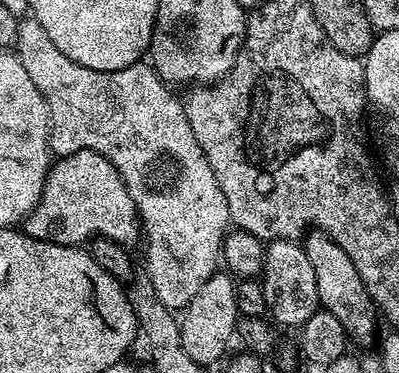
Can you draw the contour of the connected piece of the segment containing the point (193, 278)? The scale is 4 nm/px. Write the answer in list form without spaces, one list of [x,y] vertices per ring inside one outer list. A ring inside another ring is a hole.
[[[33,16],[23,17],[18,23],[16,53],[20,64],[24,64],[24,72],[28,72],[28,76],[32,76],[32,84],[36,84],[36,88],[40,88],[40,92],[46,101],[46,107],[50,110],[51,155],[65,156],[67,154],[75,154],[81,150],[95,150],[97,154],[104,156],[113,164],[116,172],[120,172],[120,176],[128,188],[128,196],[132,196],[135,208],[138,210],[138,220],[141,233],[144,235],[144,242],[146,238],[146,263],[144,263],[144,269],[149,274],[152,284],[156,288],[156,296],[160,296],[161,302],[170,310],[181,311],[192,300],[192,296],[196,296],[196,292],[200,292],[200,288],[204,288],[204,280],[208,280],[219,269],[222,257],[222,239],[226,237],[228,227],[231,225],[228,204],[224,200],[224,192],[220,192],[220,184],[216,180],[216,176],[196,140],[192,124],[188,124],[185,105],[180,101],[180,98],[177,98],[170,91],[173,89],[159,78],[153,66],[145,61],[139,60],[132,63],[128,68],[120,68],[112,72],[100,72],[92,68],[84,68],[80,64],[68,60],[68,56],[64,56],[64,52],[60,52],[60,48],[56,48],[56,44],[52,44],[52,40],[48,40],[44,28],[40,28],[40,24]]]

